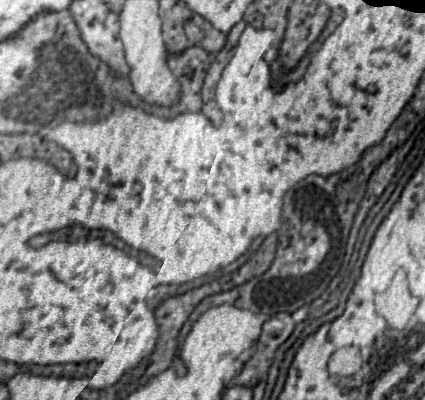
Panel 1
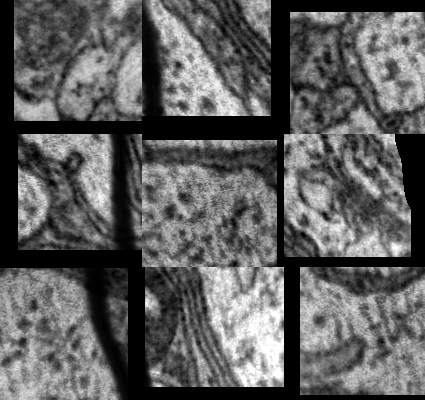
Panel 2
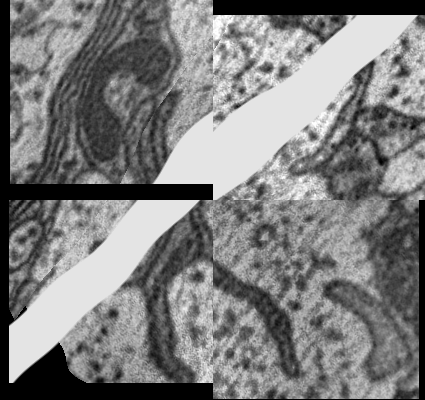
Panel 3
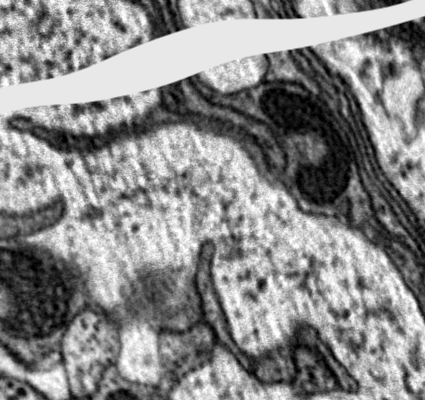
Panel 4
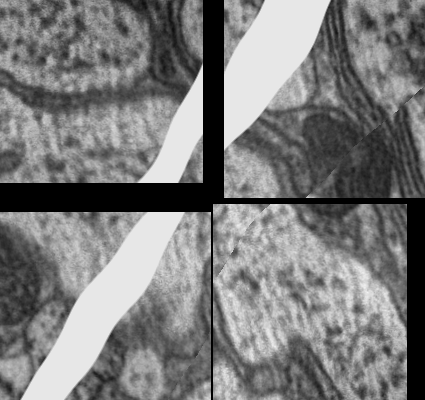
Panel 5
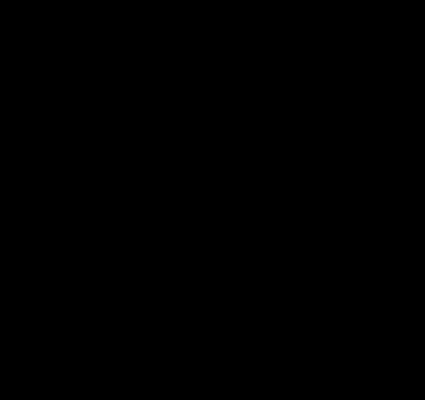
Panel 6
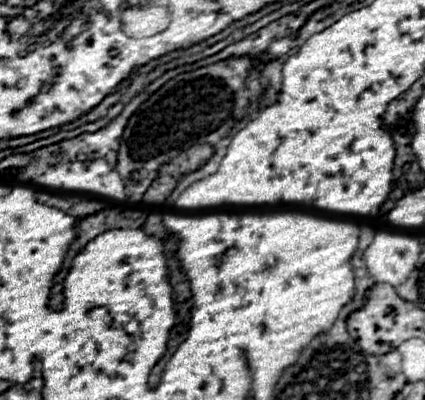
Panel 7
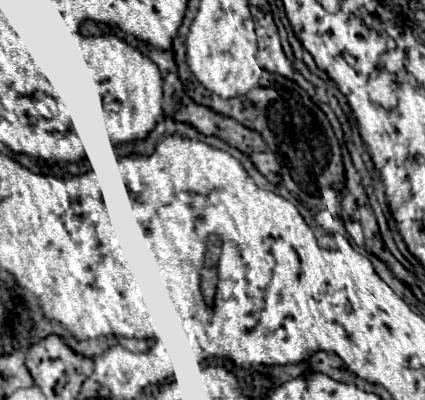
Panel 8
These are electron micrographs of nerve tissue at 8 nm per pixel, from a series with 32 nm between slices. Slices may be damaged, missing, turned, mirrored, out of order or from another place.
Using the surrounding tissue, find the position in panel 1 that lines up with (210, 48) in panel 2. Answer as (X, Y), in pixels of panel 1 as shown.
(405, 107)

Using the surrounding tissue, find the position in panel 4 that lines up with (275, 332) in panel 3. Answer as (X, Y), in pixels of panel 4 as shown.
(58, 131)

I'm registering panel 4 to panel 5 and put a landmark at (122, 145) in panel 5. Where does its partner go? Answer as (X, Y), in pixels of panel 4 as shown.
(147, 182)

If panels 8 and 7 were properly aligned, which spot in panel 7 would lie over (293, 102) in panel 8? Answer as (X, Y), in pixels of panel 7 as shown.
(152, 119)

